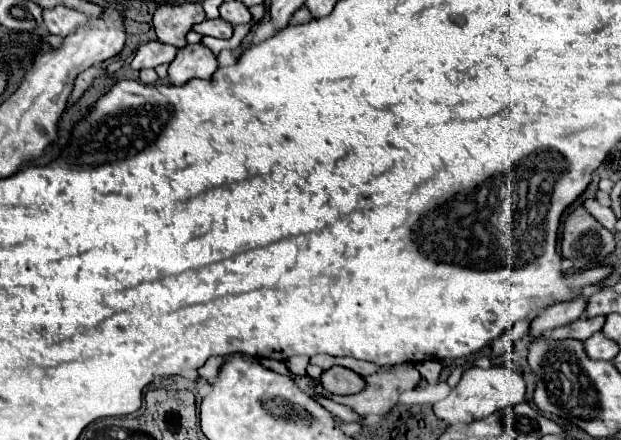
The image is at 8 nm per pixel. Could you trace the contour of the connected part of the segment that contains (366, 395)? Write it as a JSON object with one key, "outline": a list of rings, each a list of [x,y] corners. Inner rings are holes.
{"outline":[[[400,365],[392,371],[380,371],[374,375],[364,377],[366,379],[366,389],[356,395],[332,395],[330,399],[352,407],[356,413],[368,417],[386,417],[392,407],[398,405],[400,393],[416,387],[420,381],[420,373],[416,371],[414,365]]]}

